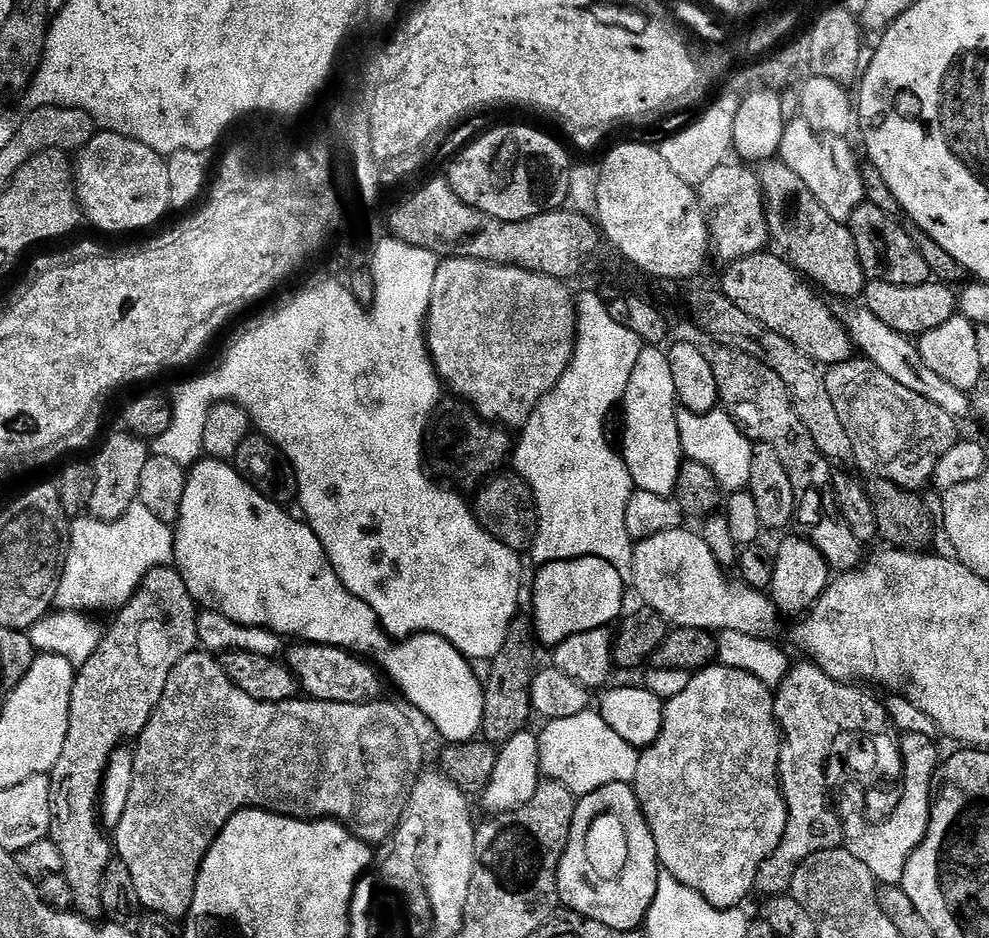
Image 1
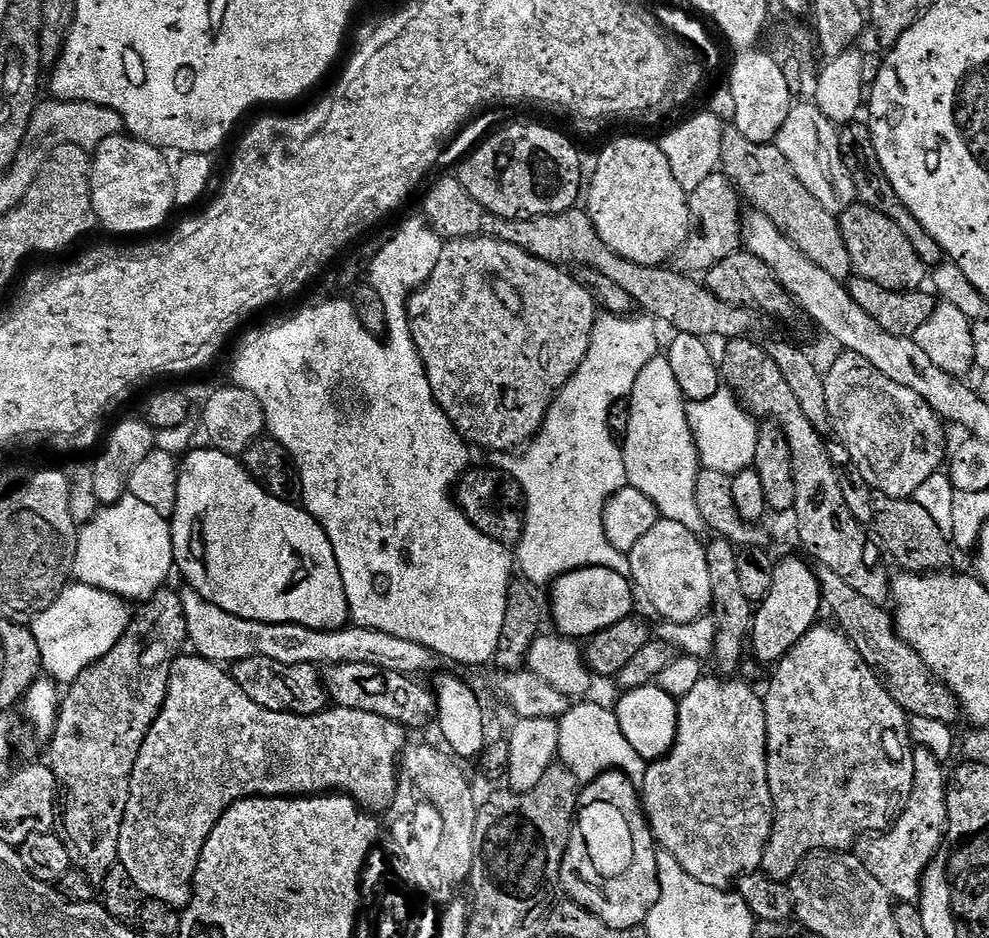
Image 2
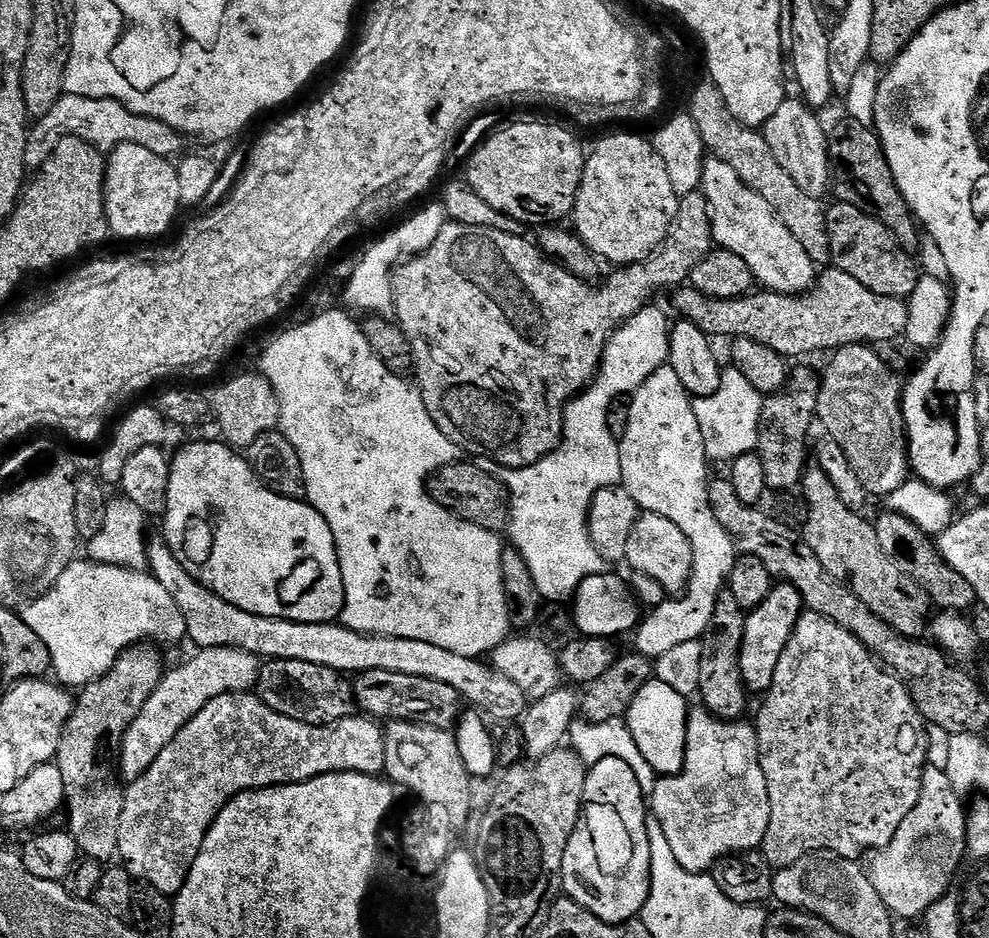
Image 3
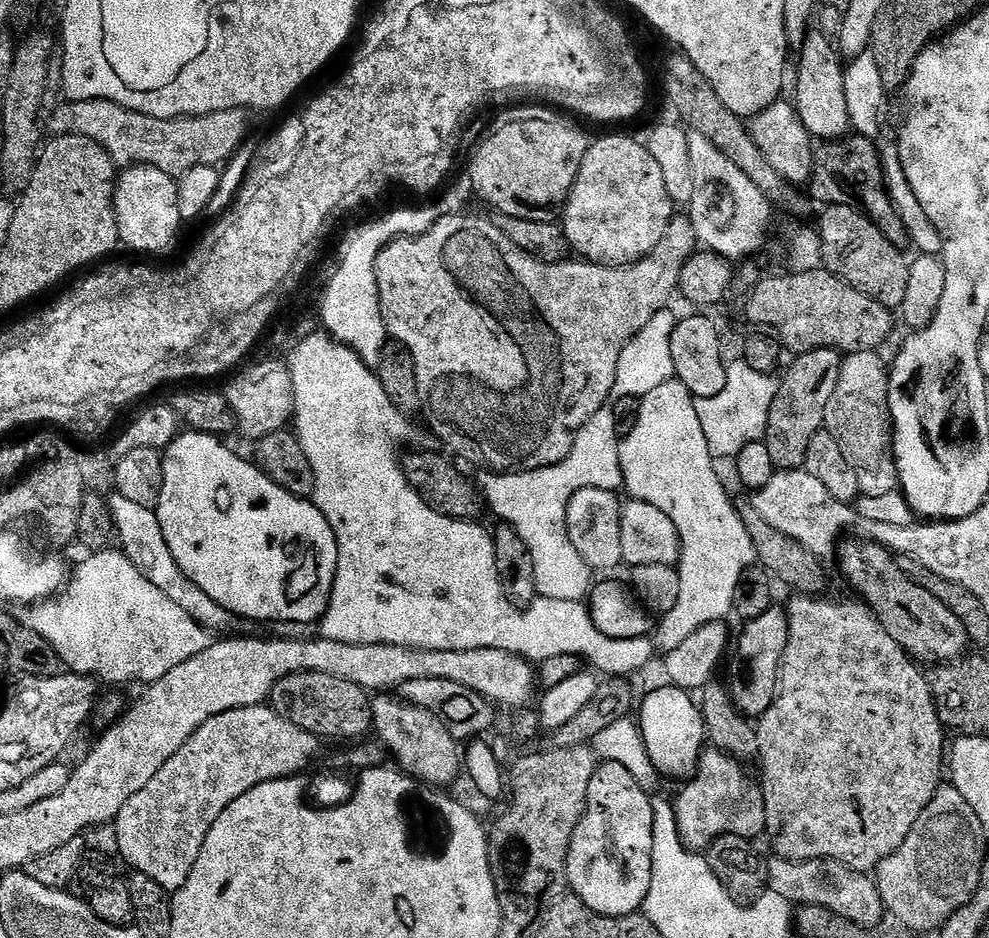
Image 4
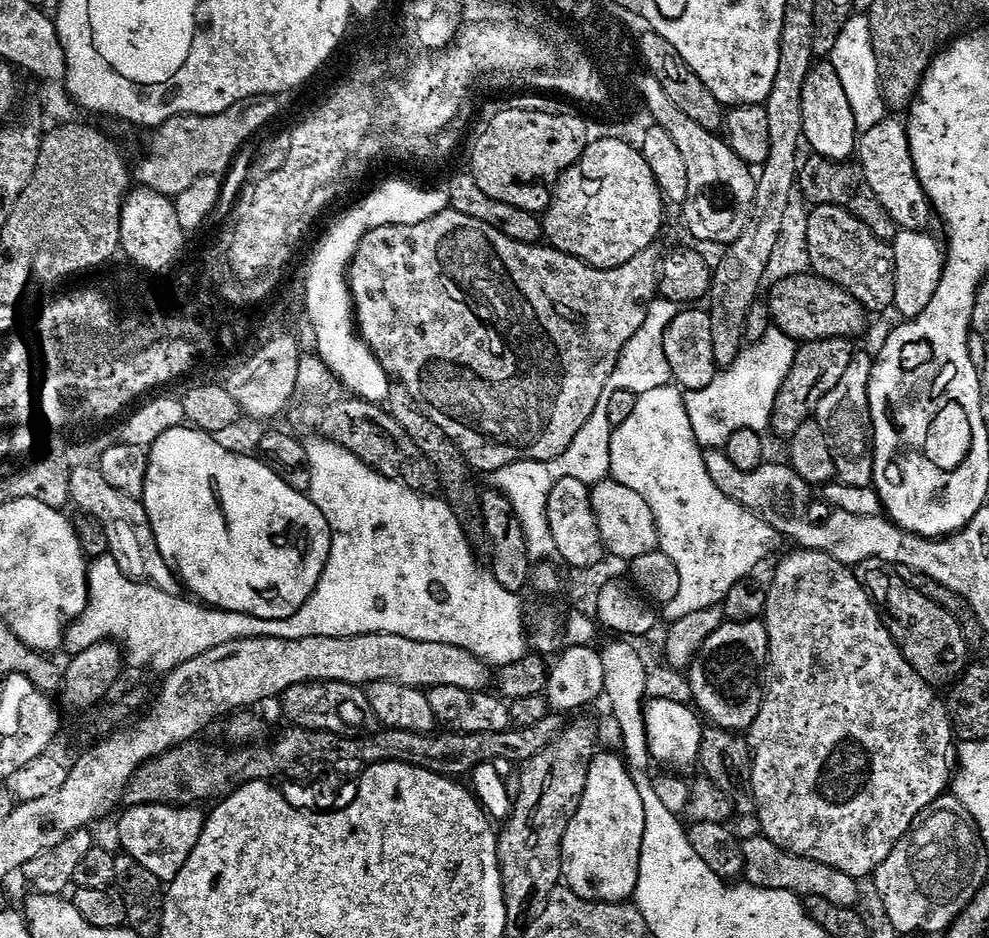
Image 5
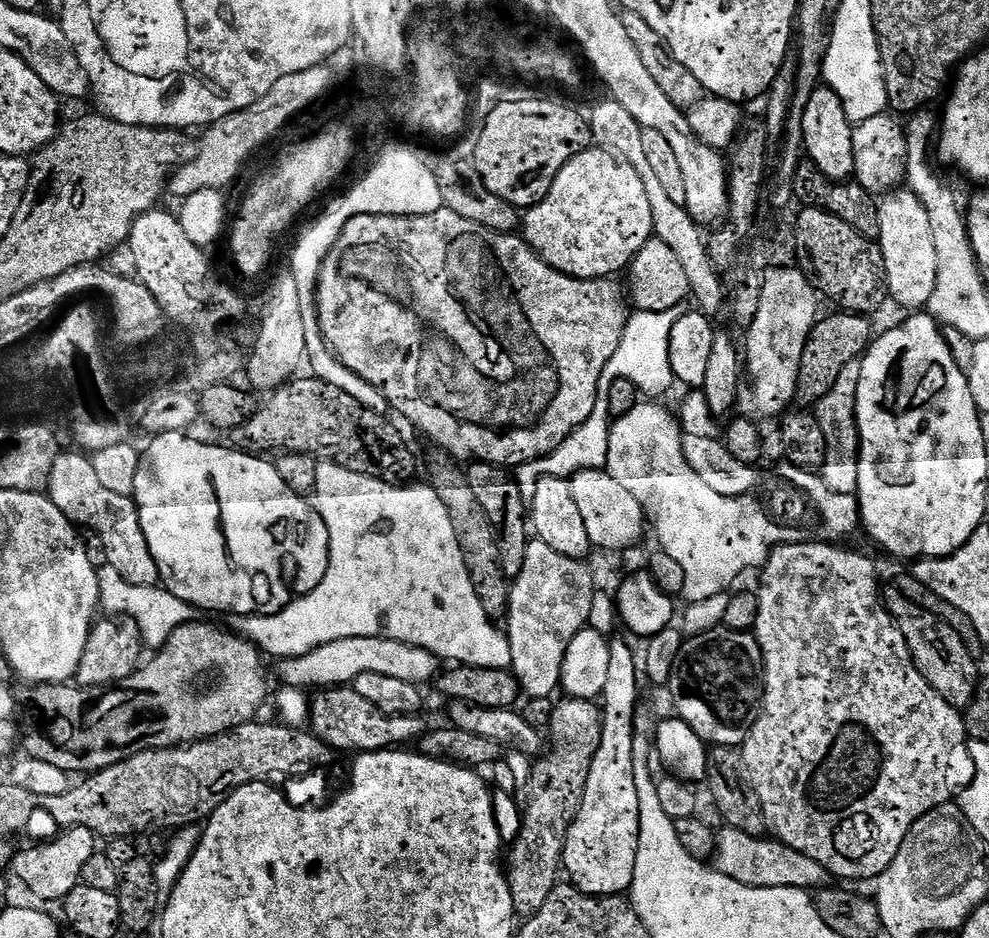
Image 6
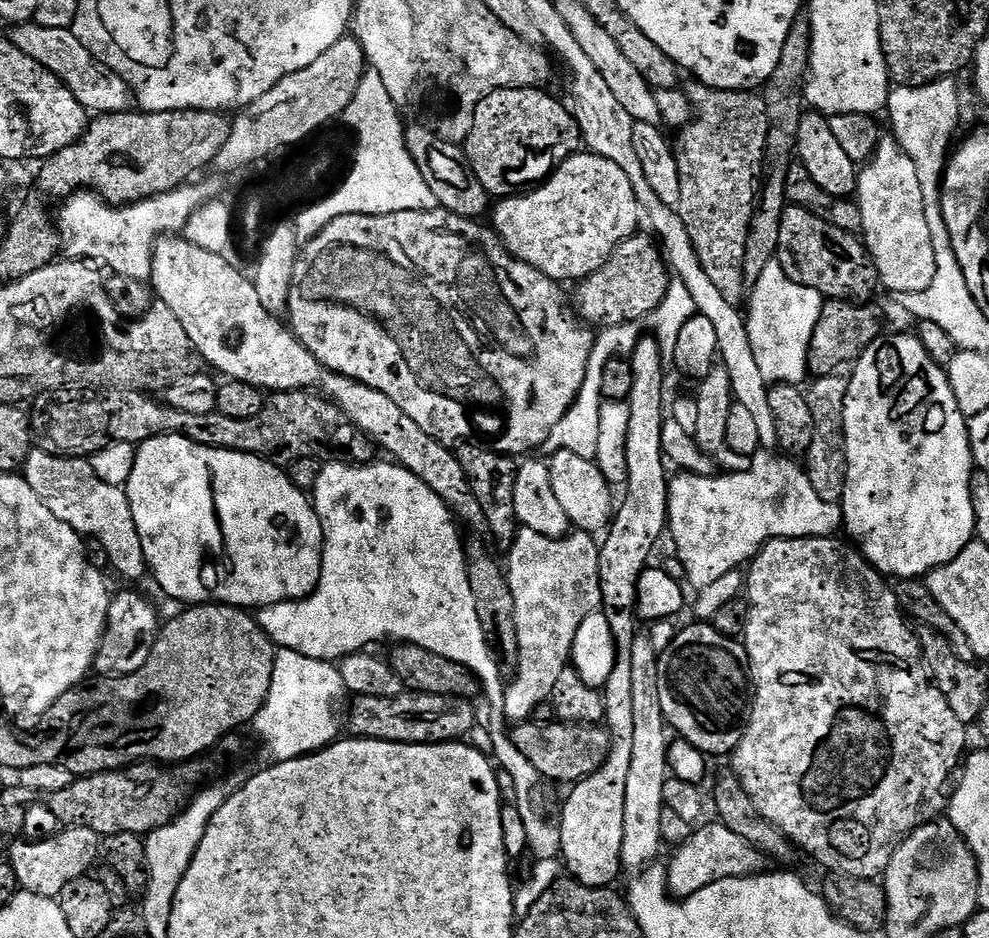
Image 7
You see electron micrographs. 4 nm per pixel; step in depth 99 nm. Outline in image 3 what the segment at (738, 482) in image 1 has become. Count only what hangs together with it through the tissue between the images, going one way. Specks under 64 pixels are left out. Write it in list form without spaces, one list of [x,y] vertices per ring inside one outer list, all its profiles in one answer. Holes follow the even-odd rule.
[[[728,366],[721,371],[720,385],[714,394],[693,399],[694,414],[698,418],[698,430],[702,430],[702,442],[709,461],[725,460],[731,462],[747,452],[756,452],[756,443],[760,433],[760,415],[765,397],[735,366]]]

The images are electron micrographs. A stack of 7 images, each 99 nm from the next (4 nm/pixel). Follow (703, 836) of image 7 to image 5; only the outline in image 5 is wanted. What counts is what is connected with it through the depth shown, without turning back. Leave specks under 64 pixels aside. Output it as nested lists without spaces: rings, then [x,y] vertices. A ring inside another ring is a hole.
[[[755,834],[744,845],[744,874],[743,879],[755,888],[770,890],[786,890],[794,892],[801,898],[817,896],[826,898],[826,902],[834,902],[834,906],[856,908],[860,900],[860,888],[857,877],[847,876],[842,870],[831,868],[825,864],[814,862],[810,858],[802,858],[774,846],[762,834]]]

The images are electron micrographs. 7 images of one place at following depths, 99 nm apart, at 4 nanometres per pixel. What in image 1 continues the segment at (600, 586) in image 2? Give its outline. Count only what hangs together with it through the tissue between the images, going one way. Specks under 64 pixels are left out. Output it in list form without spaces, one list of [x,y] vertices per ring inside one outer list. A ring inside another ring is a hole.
[[[583,556],[577,560],[550,562],[543,565],[539,571],[536,581],[532,584],[533,600],[530,612],[536,625],[536,638],[541,645],[555,646],[574,634],[582,634],[586,630],[607,628],[613,623],[611,620],[616,622],[621,619],[622,613],[620,614],[620,611],[624,608],[626,577],[610,562],[597,556]]]

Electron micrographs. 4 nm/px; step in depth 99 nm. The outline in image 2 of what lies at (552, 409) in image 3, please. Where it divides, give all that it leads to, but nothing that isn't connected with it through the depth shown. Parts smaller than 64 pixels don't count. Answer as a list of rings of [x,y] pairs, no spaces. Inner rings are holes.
[[[717,170],[710,174],[688,197],[688,209],[692,219],[692,229],[688,232],[686,242],[674,257],[676,271],[685,274],[703,274],[708,272],[722,258],[730,258],[730,254],[742,248],[742,197],[736,185]],[[475,236],[447,241],[441,258],[438,259],[438,266],[435,266],[430,278],[411,293],[408,299],[408,335],[412,337],[414,346],[422,358],[426,378],[430,378],[430,390],[448,421],[455,426],[456,433],[464,437],[469,445],[477,444],[480,448],[489,448],[492,454],[512,454],[523,449],[540,433],[554,398],[563,390],[566,382],[572,380],[578,366],[582,366],[582,358],[586,358],[586,350],[590,350],[590,338],[597,315],[598,309],[594,298],[590,298],[590,294],[586,294],[586,290],[578,286],[576,277],[571,271],[542,262],[518,246],[510,246],[489,236]]]

